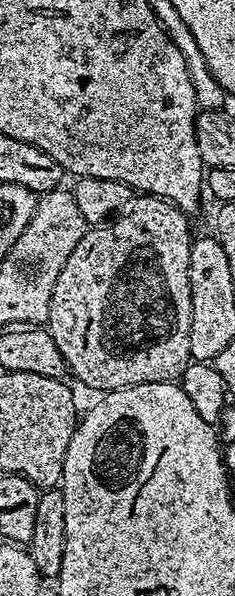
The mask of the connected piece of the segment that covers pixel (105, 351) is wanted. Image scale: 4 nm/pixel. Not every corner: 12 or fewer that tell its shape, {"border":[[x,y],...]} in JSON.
{"border":[[139,195],[91,227],[48,331],[99,393],[181,381],[190,224]]}

